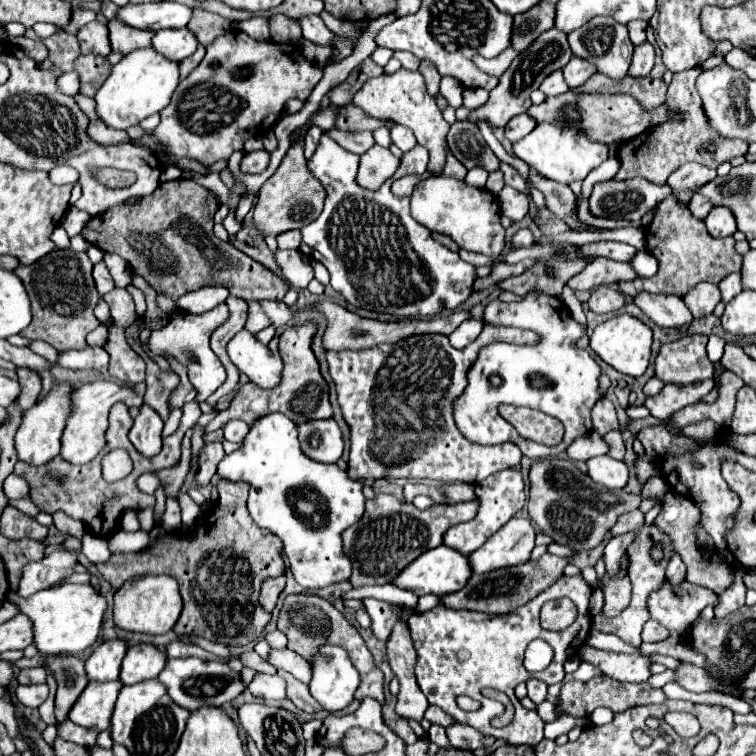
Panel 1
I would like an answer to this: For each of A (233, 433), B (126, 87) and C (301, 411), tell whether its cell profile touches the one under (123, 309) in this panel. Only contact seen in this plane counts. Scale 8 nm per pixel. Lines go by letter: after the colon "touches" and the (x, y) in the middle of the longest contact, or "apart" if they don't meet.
A: apart
B: apart
C: apart

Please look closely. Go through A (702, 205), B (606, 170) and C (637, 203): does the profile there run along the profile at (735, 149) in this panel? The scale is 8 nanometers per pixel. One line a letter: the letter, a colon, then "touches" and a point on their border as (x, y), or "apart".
A: apart
B: touches (619, 166)
C: touches (641, 177)

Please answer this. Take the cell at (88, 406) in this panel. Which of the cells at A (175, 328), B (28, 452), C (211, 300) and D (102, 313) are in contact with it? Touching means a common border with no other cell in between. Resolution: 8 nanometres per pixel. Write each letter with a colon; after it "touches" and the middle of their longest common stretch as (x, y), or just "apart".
A: apart
B: touches (65, 421)
C: apart
D: apart

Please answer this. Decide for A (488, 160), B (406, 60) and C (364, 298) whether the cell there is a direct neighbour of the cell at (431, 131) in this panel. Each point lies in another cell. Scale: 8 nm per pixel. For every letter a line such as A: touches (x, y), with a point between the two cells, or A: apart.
A: touches (446, 139)
B: touches (409, 69)
C: touches (427, 151)

